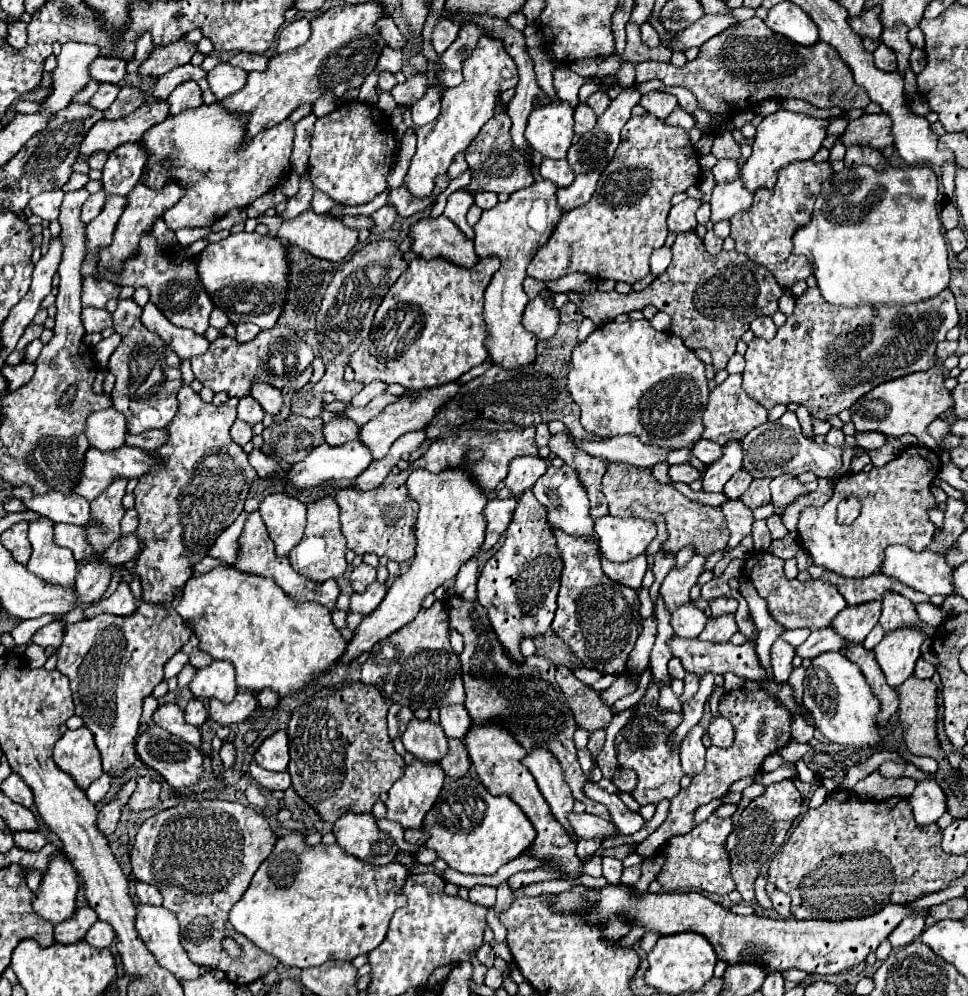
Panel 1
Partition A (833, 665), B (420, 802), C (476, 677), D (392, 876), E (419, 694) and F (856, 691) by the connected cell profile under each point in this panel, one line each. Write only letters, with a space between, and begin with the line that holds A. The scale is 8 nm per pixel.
A F
B
C
D
E

